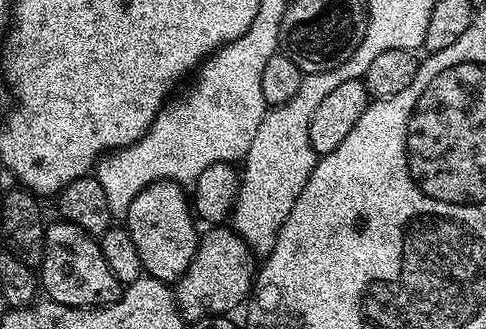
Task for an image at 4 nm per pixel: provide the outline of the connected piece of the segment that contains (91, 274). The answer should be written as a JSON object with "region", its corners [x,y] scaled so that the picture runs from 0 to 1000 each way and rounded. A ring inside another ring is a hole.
{"region":[[[111,666],[91,696],[82,878],[101,912],[158,939],[200,939],[228,927],[247,912],[255,888],[255,869],[222,815],[208,742],[165,690],[126,666]]]}

